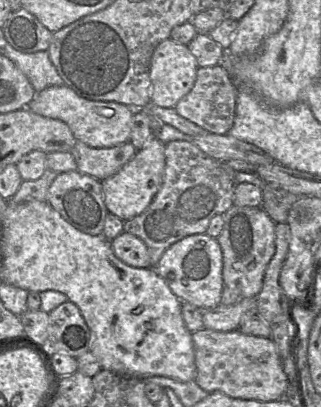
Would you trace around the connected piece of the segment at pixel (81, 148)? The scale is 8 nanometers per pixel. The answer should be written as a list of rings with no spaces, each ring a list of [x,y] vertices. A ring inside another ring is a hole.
[[[76,141],[70,151],[77,164],[77,170],[100,182],[116,174],[137,153],[129,141],[111,148],[93,148]]]

